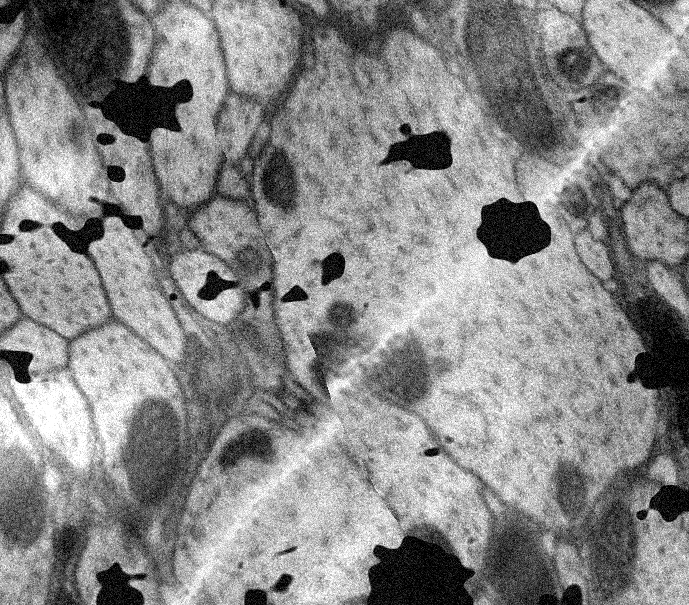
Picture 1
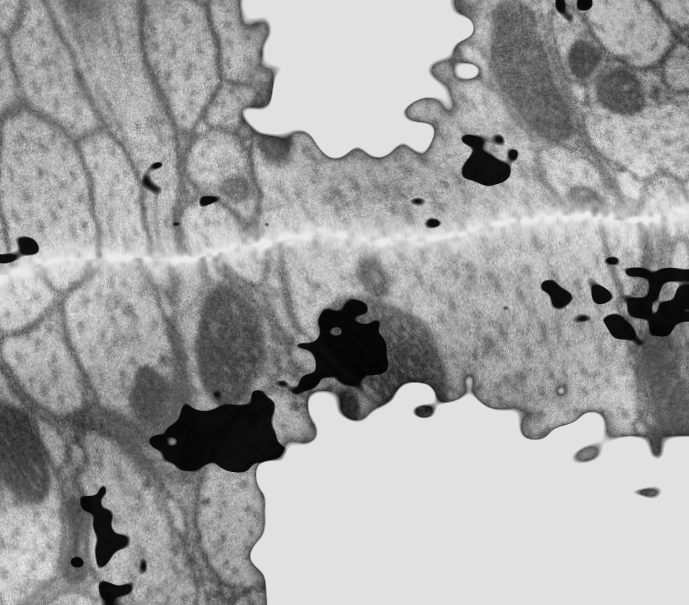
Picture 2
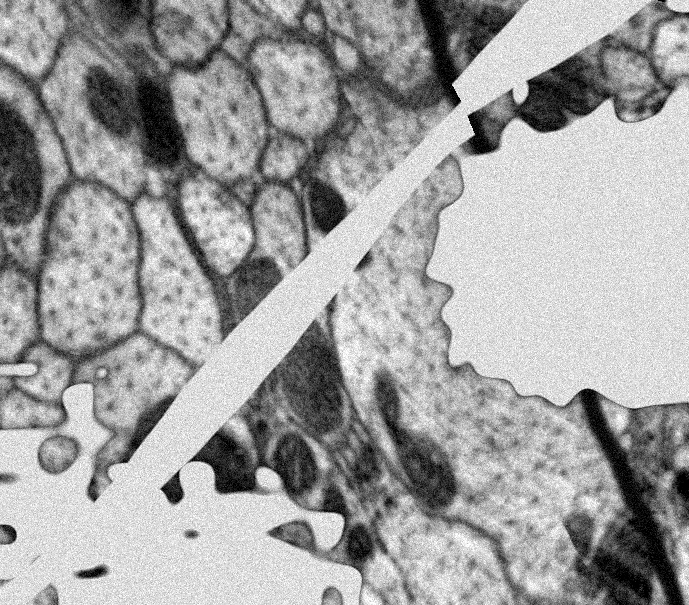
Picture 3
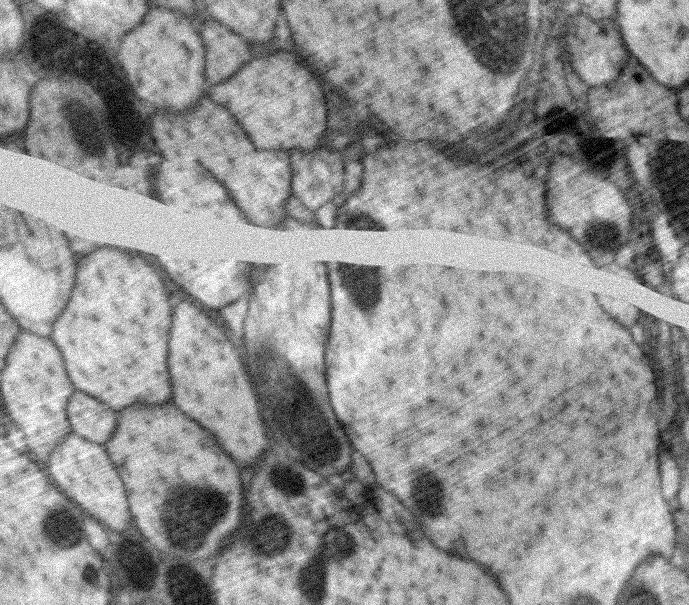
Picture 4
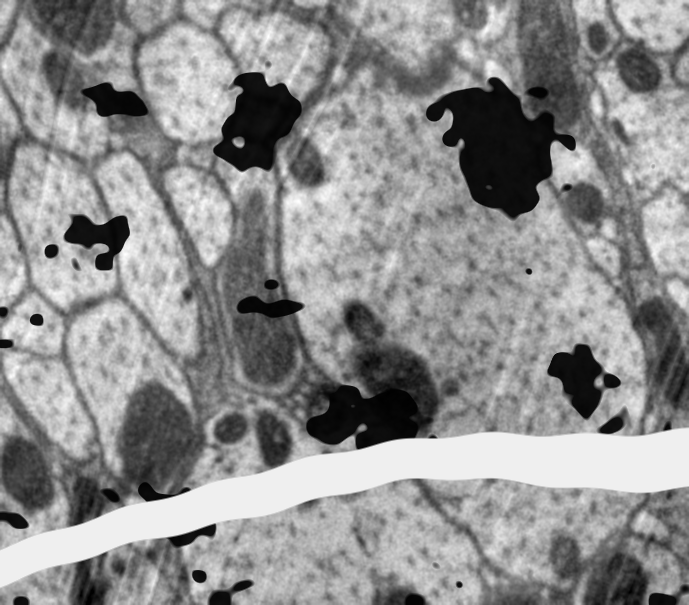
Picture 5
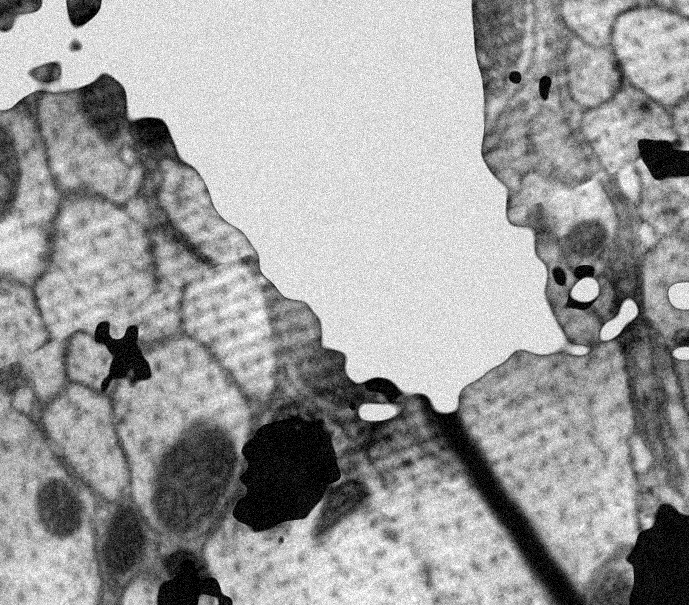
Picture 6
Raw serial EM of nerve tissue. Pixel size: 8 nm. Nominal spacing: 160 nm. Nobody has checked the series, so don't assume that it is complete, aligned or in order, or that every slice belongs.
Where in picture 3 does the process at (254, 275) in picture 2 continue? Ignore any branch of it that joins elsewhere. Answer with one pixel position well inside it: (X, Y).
(223, 227)

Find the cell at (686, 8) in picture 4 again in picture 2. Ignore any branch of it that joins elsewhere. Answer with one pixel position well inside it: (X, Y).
(622, 19)

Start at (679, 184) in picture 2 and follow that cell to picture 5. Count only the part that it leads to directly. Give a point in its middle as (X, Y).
(669, 233)

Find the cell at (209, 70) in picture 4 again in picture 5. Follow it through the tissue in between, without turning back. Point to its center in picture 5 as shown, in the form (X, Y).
(206, 1)

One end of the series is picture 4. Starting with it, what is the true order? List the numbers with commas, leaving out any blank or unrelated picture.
4, 6, 3, 5, 1, 2

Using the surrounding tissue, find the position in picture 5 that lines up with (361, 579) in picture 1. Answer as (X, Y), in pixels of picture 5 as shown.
(323, 588)

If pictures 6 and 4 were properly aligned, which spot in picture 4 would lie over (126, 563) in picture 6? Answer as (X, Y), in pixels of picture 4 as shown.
(125, 568)

